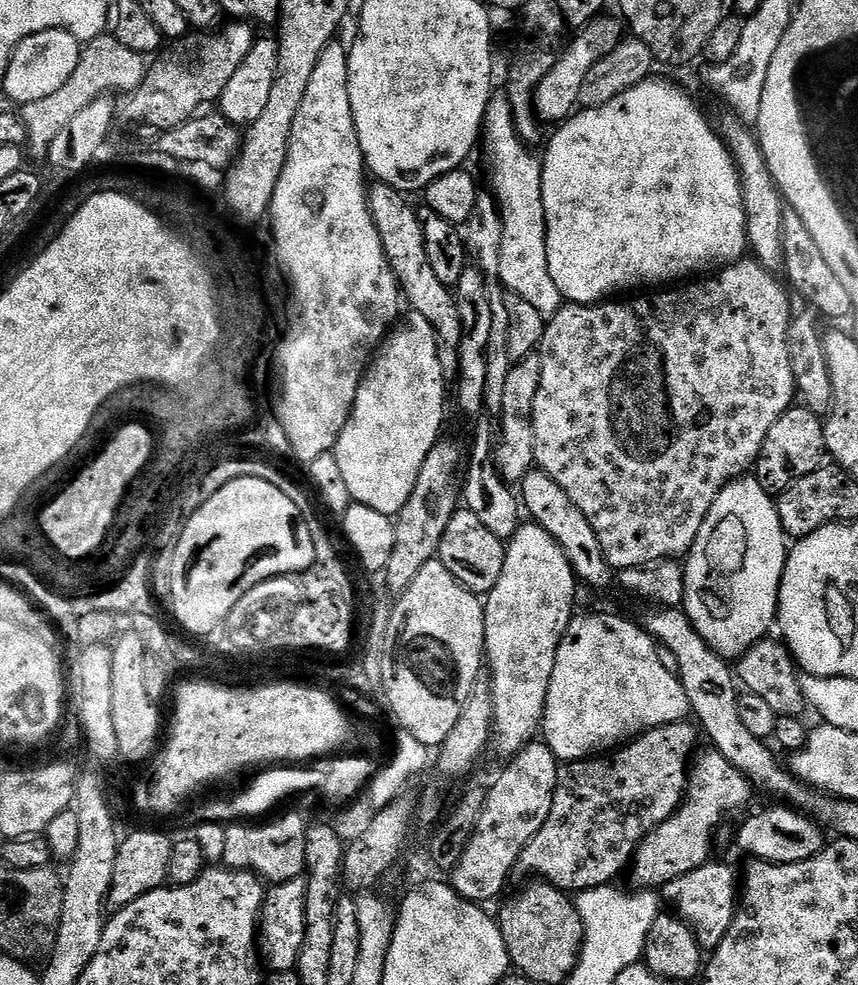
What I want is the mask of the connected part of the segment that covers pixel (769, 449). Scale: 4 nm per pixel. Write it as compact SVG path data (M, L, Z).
M793 406L774 422L774 426L770 426L770 434L766 434L766 442L762 442L762 450L754 465L754 477L764 491L778 498L787 488L794 486L794 482L806 478L806 474L814 474L825 460L824 420L809 408Z

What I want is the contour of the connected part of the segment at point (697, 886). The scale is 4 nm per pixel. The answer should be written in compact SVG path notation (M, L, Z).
M709 862L698 870L682 874L682 878L674 878L674 882L665 884L662 896L667 903L669 900L676 907L673 908L675 915L691 928L701 949L715 950L722 942L722 938L726 938L732 920L736 917L738 872L728 864Z

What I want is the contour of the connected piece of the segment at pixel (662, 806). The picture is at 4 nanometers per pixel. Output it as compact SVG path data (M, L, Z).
M692 722L667 724L661 728L651 728L635 740L607 754L565 763L558 774L550 818L546 826L542 826L538 834L534 834L526 850L522 850L519 871L529 872L532 875L529 877L539 878L569 894L611 885L615 881L612 879L623 868L625 871L631 865L638 845L657 826L669 820L683 804L688 787L690 761L697 751L696 732L698 736L697 725Z

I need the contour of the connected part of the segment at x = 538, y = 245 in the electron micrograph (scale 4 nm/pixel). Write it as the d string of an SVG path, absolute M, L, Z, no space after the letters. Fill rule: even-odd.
M493 95L484 115L482 148L488 159L488 176L492 179L491 195L500 205L504 223L502 254L500 255L499 283L518 298L530 302L538 314L551 318L562 306L562 297L554 278L550 278L548 251L546 250L546 218L542 198L542 164L532 157L533 149L521 140L512 117L507 95Z

